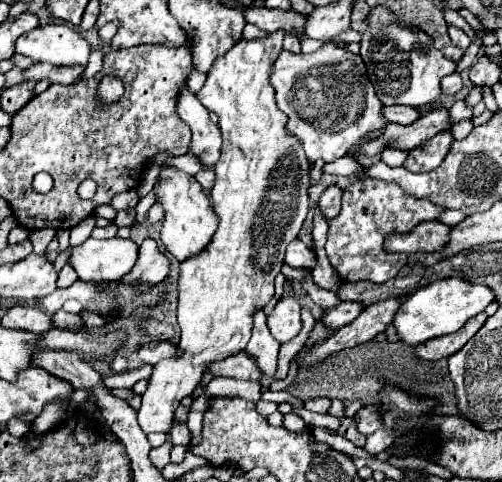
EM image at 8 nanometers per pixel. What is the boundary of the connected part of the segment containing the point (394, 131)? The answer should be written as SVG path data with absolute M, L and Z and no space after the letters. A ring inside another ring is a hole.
M446 108L432 110L408 126L392 122L392 124L388 124L386 134L382 138L360 146L354 154L354 158L358 158L360 154L366 154L366 156L380 154L386 144L396 144L404 150L414 150L416 146L422 146L428 138L432 138L438 132L444 132L448 128L450 128L450 112Z

